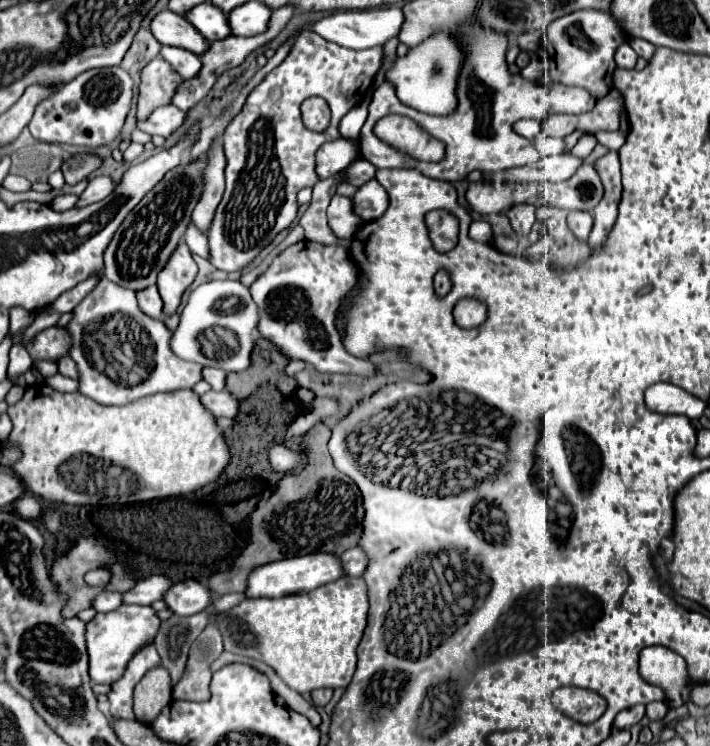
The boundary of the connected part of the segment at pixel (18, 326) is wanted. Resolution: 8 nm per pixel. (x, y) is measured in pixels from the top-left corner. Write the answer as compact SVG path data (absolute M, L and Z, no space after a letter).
M15 307L10 310L10 332L15 333L19 330L28 328L35 319L34 313L28 312L23 308Z

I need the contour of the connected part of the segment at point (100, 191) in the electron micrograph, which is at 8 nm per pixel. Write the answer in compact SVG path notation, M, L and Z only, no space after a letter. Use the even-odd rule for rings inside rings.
M95 176L95 178L91 178L91 180L89 180L87 190L79 196L77 208L103 200L105 196L109 196L109 192L113 192L113 188L115 188L115 186L117 186L117 184L113 182L113 178L111 178L111 176Z

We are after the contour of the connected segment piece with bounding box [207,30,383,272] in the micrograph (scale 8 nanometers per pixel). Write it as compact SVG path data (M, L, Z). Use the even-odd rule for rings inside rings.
M305 30L297 36L291 52L287 58L249 94L243 110L233 118L233 122L225 130L225 180L227 188L223 194L223 200L215 212L211 230L207 234L209 248L211 248L211 264L225 272L237 272L247 268L255 256L267 248L273 238L289 228L293 220L297 218L297 192L301 188L313 188L319 182L319 176L315 172L315 154L323 142L339 140L339 122L341 118L363 100L369 86L373 84L375 72L381 66L383 50L381 48L369 48L369 50L349 50L341 48L339 44L333 44L313 30ZM321 96L327 100L329 108L333 110L333 126L329 126L325 132L317 134L303 126L301 122L301 104L305 98Z

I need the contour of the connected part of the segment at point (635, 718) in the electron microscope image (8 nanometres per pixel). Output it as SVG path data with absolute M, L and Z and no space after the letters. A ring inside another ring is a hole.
M633 706L633 708L627 708L627 710L623 710L623 712L617 714L615 726L620 729L629 729L631 726L637 724L641 718L645 716L645 713L646 706Z

